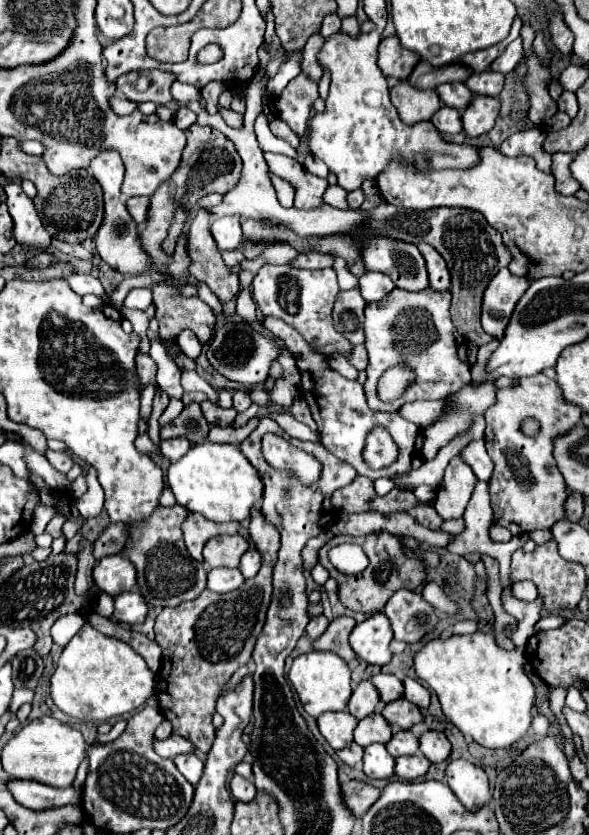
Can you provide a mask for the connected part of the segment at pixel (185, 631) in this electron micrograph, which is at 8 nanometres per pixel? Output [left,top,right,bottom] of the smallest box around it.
[155,505,279,753]

